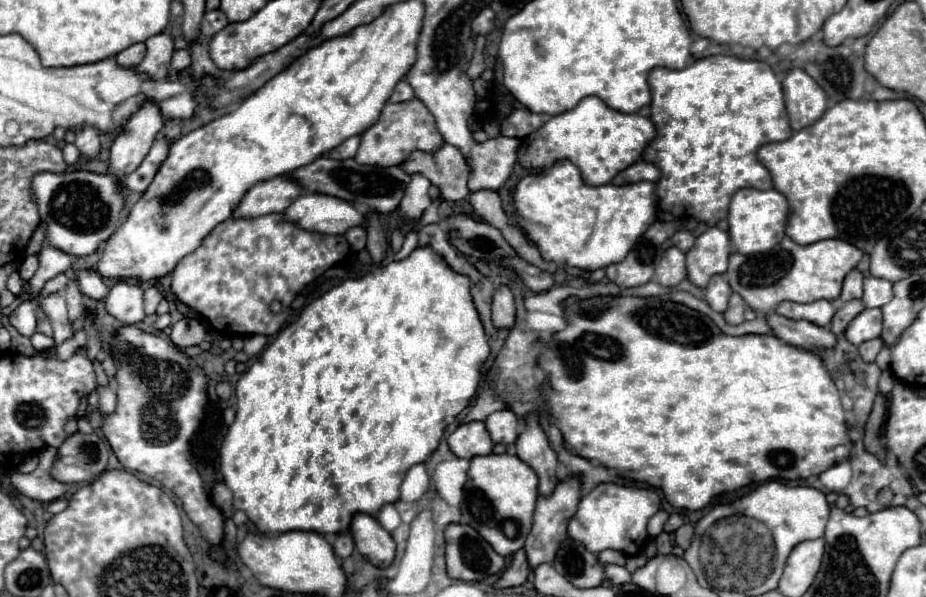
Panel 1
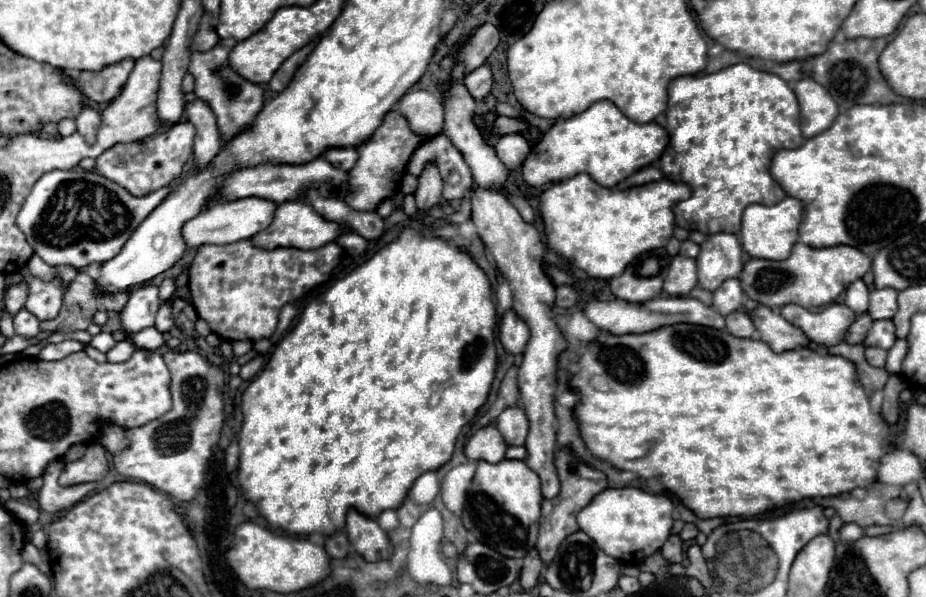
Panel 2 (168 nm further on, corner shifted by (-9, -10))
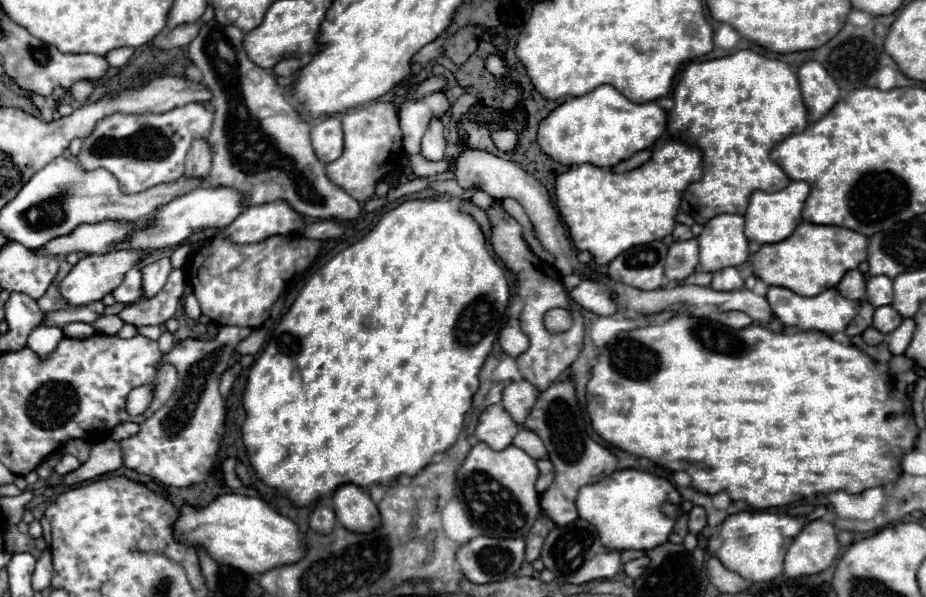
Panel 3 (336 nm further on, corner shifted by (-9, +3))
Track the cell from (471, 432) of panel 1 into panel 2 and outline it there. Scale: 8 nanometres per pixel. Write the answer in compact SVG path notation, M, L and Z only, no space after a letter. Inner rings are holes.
M486 426L480 428L466 444L464 454L468 460L484 460L490 464L498 464L500 460L504 460L504 452L506 452L506 444L500 436L500 432L496 430L496 426Z

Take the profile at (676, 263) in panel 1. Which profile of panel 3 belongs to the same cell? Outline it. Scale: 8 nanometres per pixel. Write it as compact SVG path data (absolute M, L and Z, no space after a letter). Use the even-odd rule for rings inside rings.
M674 241L666 257L666 277L670 281L684 281L698 265L698 241Z

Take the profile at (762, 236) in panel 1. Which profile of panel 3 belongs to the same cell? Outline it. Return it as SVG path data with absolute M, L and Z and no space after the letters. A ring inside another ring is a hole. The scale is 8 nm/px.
M792 181L786 189L776 191L776 193L764 193L764 191L754 191L750 197L750 205L744 213L746 219L746 227L744 233L750 241L756 243L778 243L784 241L794 229L796 225L802 221L800 213L804 207L804 201L810 193L810 185L806 181Z

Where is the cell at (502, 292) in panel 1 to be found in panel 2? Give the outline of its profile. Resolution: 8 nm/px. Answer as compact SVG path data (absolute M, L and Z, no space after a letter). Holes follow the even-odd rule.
M506 310L500 320L500 334L498 336L500 336L500 342L506 352L520 354L526 348L530 330L528 330L526 322L514 310Z

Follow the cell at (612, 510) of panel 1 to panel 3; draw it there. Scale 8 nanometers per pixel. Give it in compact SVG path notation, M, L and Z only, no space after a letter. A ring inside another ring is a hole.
M618 469L602 481L584 485L578 491L576 507L580 519L586 519L596 527L606 549L650 551L666 543L674 527L674 519L660 511L660 505L666 501L680 503L680 495L668 479L638 469Z

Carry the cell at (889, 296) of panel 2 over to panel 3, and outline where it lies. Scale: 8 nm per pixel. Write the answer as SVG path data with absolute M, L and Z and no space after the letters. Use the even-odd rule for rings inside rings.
M878 275L878 277L868 277L866 283L866 301L872 307L882 307L892 303L892 279Z

